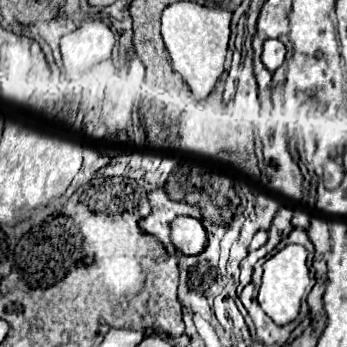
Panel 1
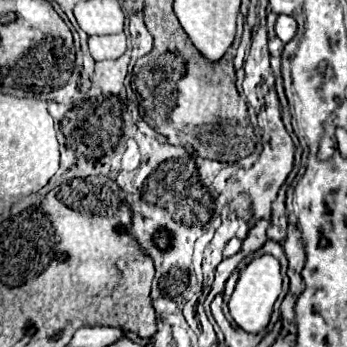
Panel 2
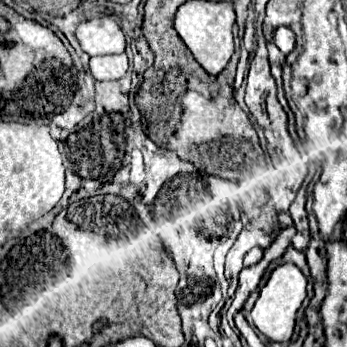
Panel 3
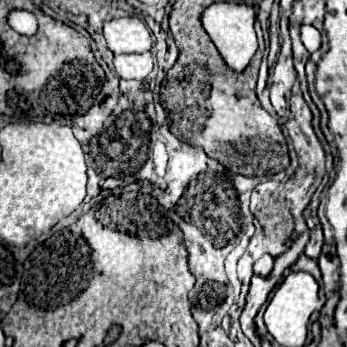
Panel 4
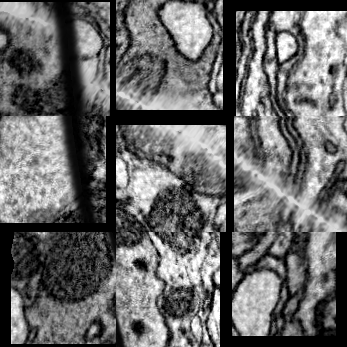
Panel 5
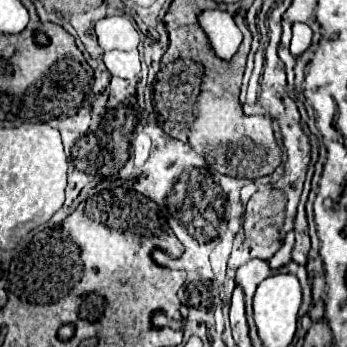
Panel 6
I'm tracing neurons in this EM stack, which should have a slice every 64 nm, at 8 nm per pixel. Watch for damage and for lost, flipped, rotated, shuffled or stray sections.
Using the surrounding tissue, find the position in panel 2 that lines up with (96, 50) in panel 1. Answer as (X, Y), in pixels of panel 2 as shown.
(104, 23)

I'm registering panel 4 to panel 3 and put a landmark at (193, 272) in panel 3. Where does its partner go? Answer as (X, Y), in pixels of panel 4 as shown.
(204, 277)

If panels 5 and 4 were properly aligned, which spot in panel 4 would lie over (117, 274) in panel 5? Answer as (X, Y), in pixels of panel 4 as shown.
(151, 269)

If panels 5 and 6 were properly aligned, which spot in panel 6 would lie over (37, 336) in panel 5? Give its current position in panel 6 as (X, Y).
(3, 341)

